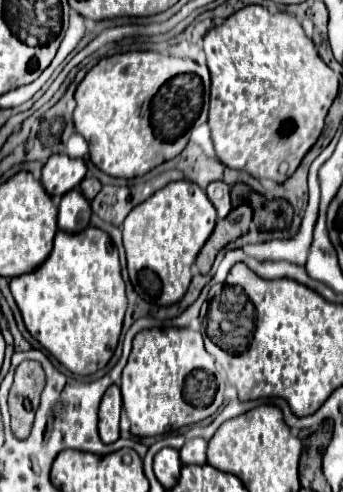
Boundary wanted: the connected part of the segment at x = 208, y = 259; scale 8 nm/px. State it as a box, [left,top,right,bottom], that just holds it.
[196,204,252,274]

